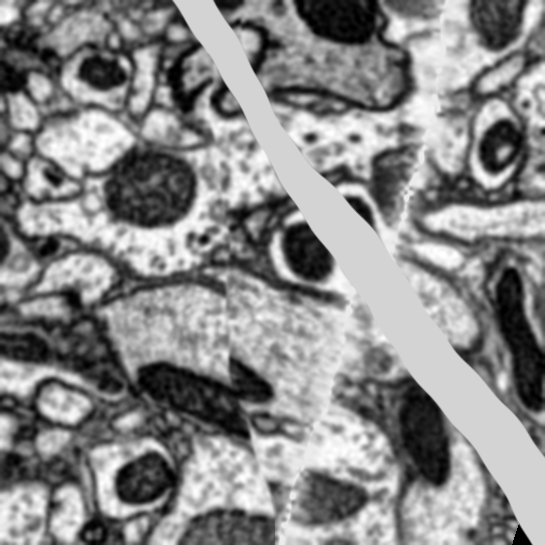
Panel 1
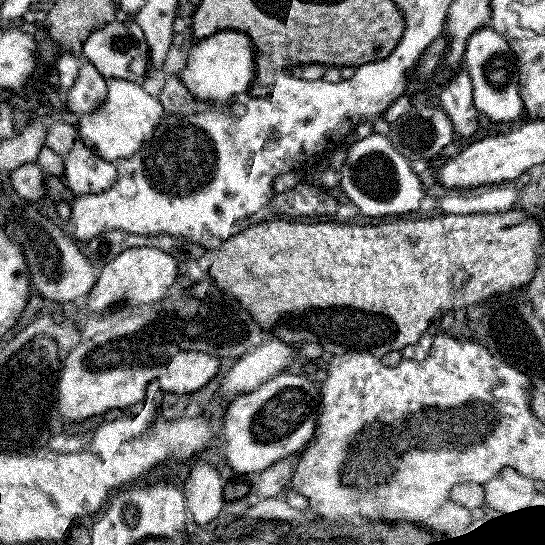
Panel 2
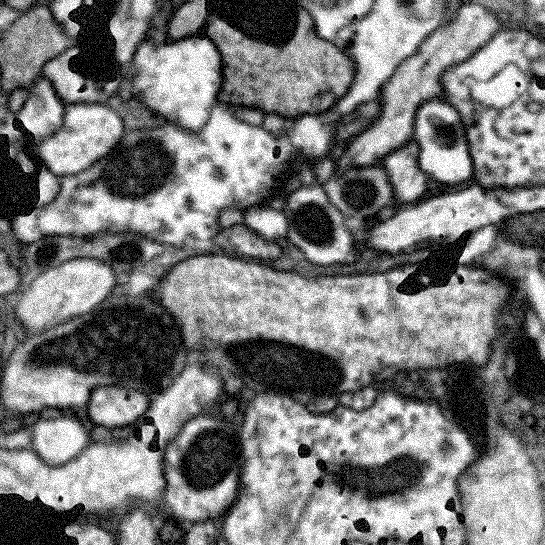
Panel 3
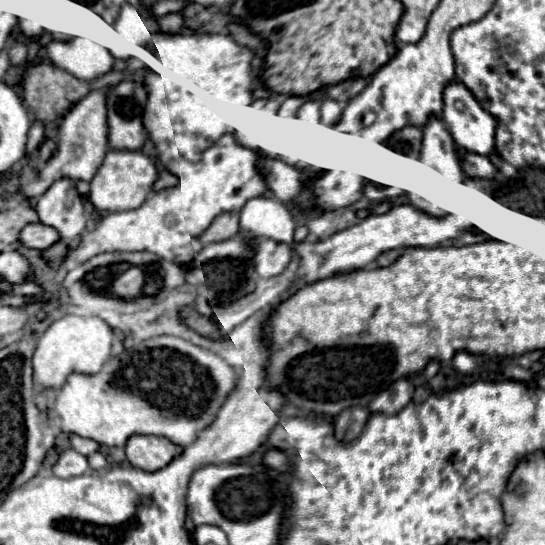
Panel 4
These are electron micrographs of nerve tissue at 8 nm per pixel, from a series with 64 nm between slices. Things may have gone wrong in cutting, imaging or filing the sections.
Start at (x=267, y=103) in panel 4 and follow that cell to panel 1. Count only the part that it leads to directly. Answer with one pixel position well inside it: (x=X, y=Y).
(x=296, y=97)

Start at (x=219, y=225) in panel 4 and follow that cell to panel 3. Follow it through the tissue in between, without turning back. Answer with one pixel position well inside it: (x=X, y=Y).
(x=228, y=217)

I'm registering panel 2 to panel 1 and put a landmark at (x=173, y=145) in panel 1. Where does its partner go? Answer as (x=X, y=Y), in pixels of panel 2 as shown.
(x=193, y=107)

